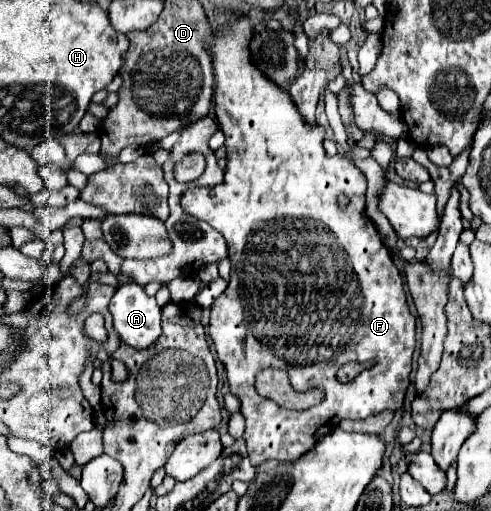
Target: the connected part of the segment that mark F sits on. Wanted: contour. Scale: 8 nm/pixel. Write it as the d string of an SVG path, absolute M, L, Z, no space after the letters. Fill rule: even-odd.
M239 18L239 20L225 22L225 24L219 24L219 26L211 28L211 40L209 40L209 48L207 50L209 50L209 54L213 58L213 74L215 74L215 94L213 94L215 96L215 120L221 126L221 132L225 134L225 150L227 150L225 182L218 184L217 188L194 188L188 190L181 196L181 206L191 216L207 222L219 234L223 234L223 238L227 242L229 260L231 260L231 278L229 278L229 286L227 286L225 294L221 294L211 306L209 336L215 342L217 358L225 366L229 390L241 402L239 412L243 414L243 418L247 422L243 440L247 442L249 458L251 458L253 466L257 468L265 460L295 460L295 458L301 458L303 454L307 454L319 442L319 438L323 438L327 432L337 428L343 418L367 418L367 416L373 416L377 412L399 410L403 406L403 398L405 398L405 392L407 392L407 386L409 386L411 356L413 356L413 348L415 348L415 318L411 316L411 310L407 306L407 296L405 296L405 288L403 288L403 276L401 276L399 268L395 266L395 262L391 260L389 248L383 244L373 220L369 220L365 216L367 180L365 180L363 172L357 170L355 166L351 166L351 162L347 158L343 158L343 156L335 156L333 158L333 156L325 154L325 148L323 148L325 128L319 126L319 124L307 124L305 120L301 120L303 116L299 114L297 106L293 104L291 94L285 88L273 84L273 80L269 80L251 62L251 50L249 50L251 38L253 38L253 26L251 26L249 18ZM339 194L345 194L351 200L345 210L339 210L339 206L337 206L337 196ZM345 362L359 362L359 364L371 362L373 366L369 370L363 370L359 374L359 378L355 378L353 382L341 384L341 382L335 380L335 372ZM263 368L281 368L281 370L285 370L287 376L289 376L289 384L293 386L295 392L307 392L311 388L321 388L325 392L325 400L319 406L313 406L309 410L299 410L299 412L285 410L277 402L267 400L267 398L257 394L253 384L255 384L257 372L263 370Z

